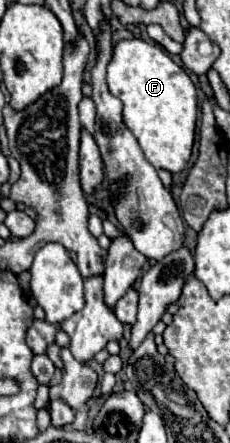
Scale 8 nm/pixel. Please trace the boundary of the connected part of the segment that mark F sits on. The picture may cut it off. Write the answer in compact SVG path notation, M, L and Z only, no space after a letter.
M141 38L119 40L113 46L113 56L107 64L107 86L109 92L123 102L123 122L137 138L147 162L151 162L157 170L165 168L169 172L181 172L191 156L197 120L197 92L185 70L175 64L169 54L157 44L145 42Z

